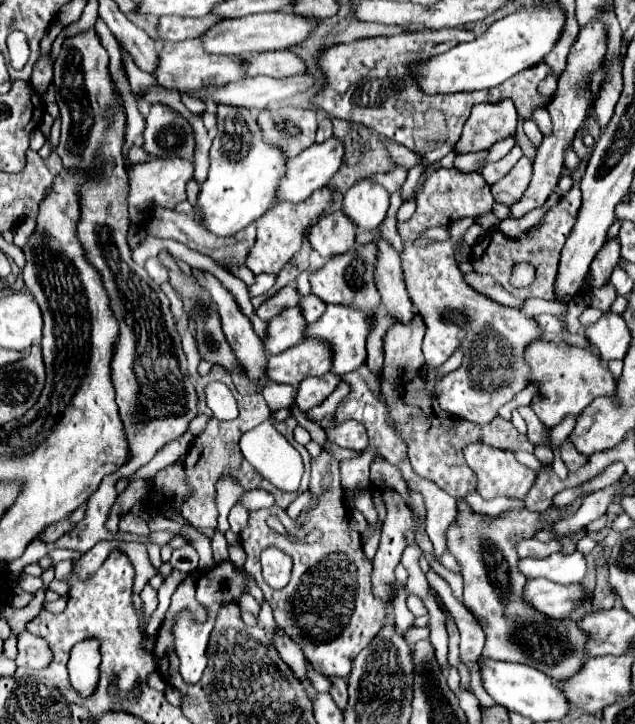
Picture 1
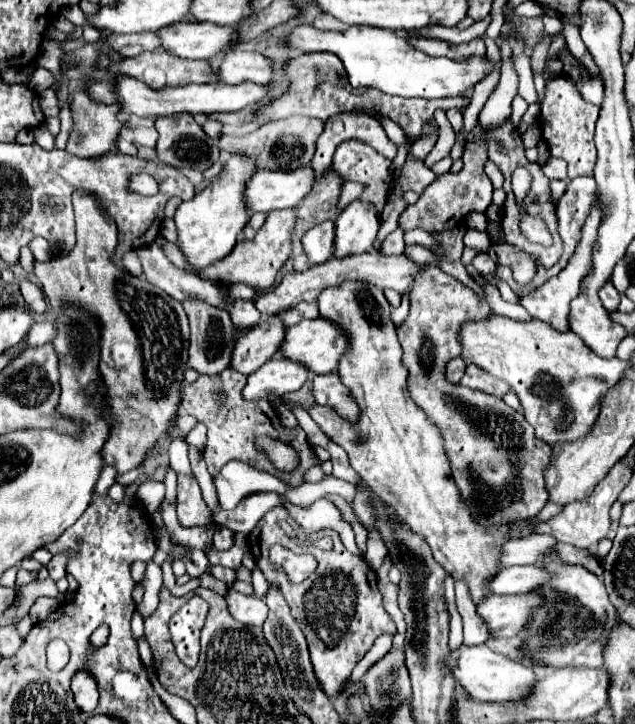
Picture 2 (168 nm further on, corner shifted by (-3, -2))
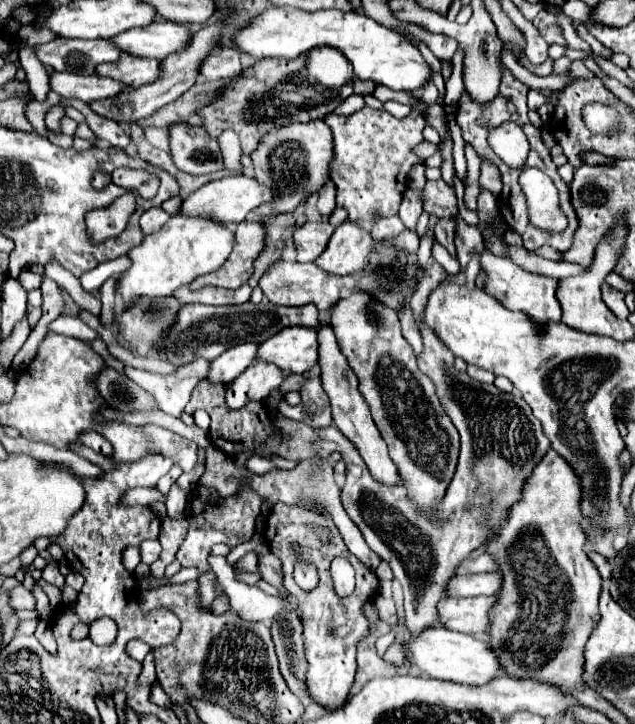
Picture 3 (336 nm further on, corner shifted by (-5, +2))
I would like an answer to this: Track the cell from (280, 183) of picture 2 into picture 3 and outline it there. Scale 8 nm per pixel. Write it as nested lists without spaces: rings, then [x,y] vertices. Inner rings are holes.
[[[241,173],[241,175],[229,175],[229,177],[223,177],[219,181],[211,181],[207,185],[203,185],[195,193],[191,193],[187,199],[183,199],[179,211],[183,215],[189,215],[189,217],[209,217],[211,221],[217,221],[221,225],[237,225],[255,207],[271,201],[271,197],[273,197],[273,193],[265,185],[261,185],[255,177]]]

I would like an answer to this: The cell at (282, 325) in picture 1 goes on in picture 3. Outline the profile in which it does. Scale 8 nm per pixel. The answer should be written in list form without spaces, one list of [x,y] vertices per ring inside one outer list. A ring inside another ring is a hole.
[[[243,343],[243,345],[237,345],[235,349],[225,351],[223,355],[211,361],[209,373],[205,379],[209,383],[227,385],[235,377],[239,377],[247,369],[247,365],[255,361],[255,351],[257,351],[257,343]]]

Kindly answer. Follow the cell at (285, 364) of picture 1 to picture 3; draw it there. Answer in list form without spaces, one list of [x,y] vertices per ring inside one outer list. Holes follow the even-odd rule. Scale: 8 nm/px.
[[[255,361],[225,389],[225,401],[231,409],[241,409],[251,401],[263,401],[283,381],[281,369],[273,363]]]

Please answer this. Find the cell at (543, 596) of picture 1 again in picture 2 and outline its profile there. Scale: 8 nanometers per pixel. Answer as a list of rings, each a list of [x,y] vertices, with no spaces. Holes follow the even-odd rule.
[[[537,591],[515,595],[487,595],[477,613],[487,621],[491,637],[515,637],[527,629],[531,611],[543,605],[543,595]]]

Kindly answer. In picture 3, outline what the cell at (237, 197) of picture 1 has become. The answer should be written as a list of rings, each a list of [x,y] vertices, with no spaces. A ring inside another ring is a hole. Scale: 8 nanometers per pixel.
[[[181,213],[173,215],[161,231],[147,235],[141,245],[135,245],[127,255],[131,267],[123,271],[117,279],[119,293],[125,307],[131,307],[137,299],[171,297],[183,285],[189,285],[199,275],[219,269],[233,249],[233,227],[219,225],[211,219],[185,217]]]

